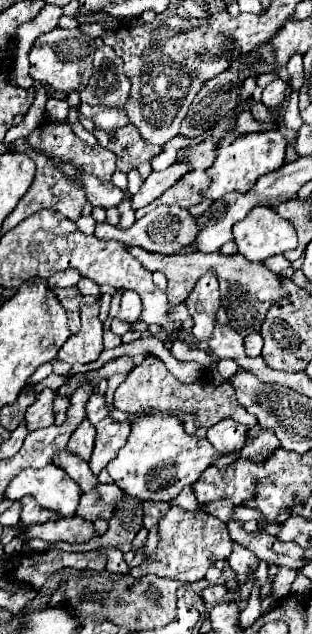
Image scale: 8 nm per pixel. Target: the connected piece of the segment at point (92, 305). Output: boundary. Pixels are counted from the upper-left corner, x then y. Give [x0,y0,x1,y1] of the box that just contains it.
[58,296,102,364]

